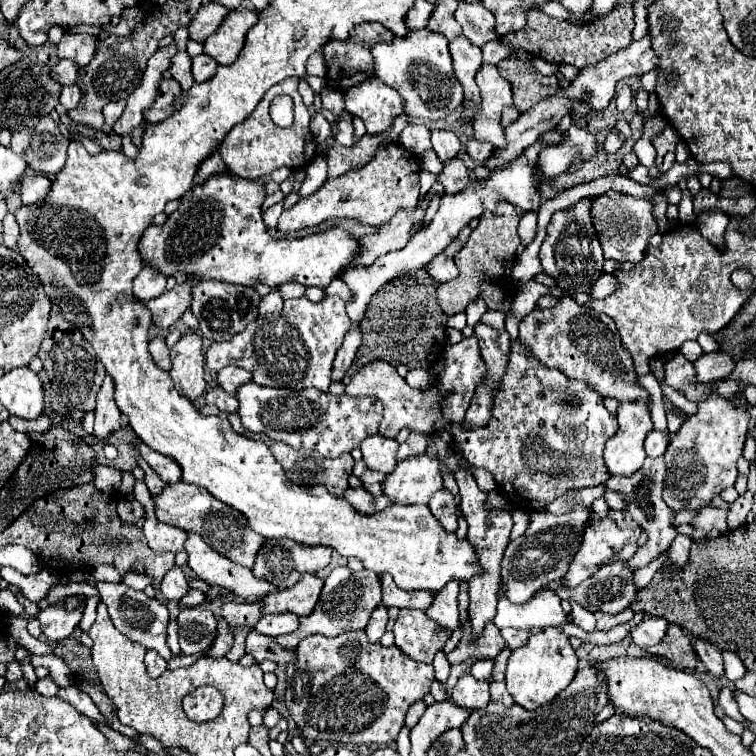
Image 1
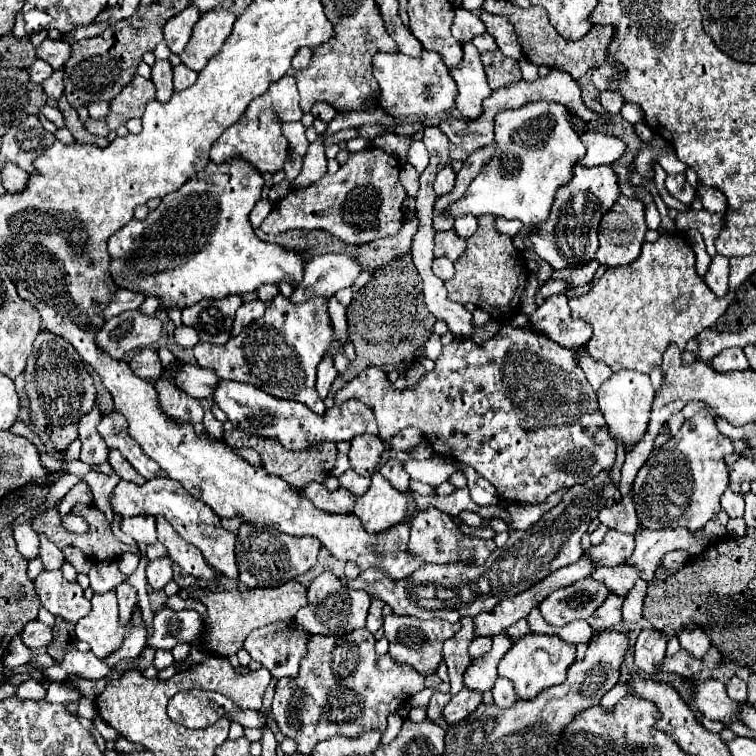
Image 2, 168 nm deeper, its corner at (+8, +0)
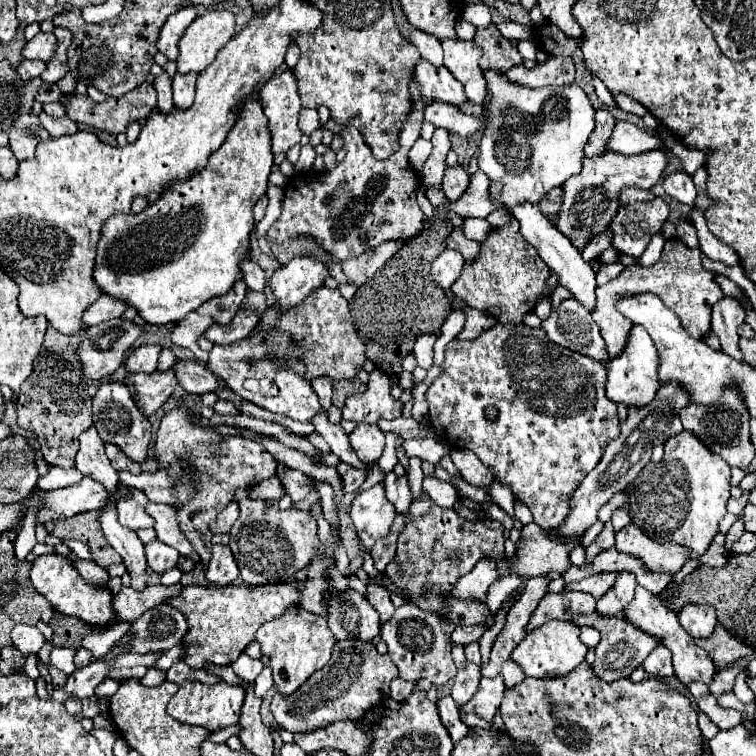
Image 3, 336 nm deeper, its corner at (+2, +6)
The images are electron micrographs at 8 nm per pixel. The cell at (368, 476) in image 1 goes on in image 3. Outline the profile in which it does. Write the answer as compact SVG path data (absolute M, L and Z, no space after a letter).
M339 463L339 465L337 465L337 473L339 473L341 481L343 481L343 491L347 491L347 493L359 491L361 483L363 483L365 477L367 477L367 471L361 473L361 469L353 469L353 467L345 465L345 463Z

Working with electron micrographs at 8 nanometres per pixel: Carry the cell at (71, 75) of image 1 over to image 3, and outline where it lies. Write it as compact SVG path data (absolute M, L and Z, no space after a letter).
M23 61L19 67L17 67L17 75L27 81L27 79L33 79L37 77L39 73L45 71L45 63L43 61Z

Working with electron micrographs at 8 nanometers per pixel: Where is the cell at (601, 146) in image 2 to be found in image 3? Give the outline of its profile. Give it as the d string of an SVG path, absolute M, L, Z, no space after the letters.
M617 121L607 145L609 151L623 153L623 155L637 155L653 149L663 149L663 147L665 141L659 135L651 135L649 131L639 129L629 121Z

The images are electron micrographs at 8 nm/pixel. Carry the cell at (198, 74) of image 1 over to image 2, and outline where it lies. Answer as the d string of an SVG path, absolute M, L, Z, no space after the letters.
M181 63L181 65L177 65L177 67L173 69L173 87L175 87L175 91L187 89L187 87L191 87L195 81L197 81L197 71L189 69L187 65Z

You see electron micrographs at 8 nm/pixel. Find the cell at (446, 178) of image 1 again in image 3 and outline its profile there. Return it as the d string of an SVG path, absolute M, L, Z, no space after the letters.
M449 167L447 171L445 171L445 177L443 177L443 193L447 195L447 199L449 201L457 201L463 193L465 193L465 189L467 189L467 185L469 185L469 173L467 173L467 169L465 167Z

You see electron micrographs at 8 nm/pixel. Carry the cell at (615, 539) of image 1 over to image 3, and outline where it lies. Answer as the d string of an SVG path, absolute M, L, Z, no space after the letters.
M629 523L627 527L623 527L617 533L615 549L619 549L621 553L639 557L641 561L645 561L645 565L651 571L669 573L669 575L677 575L679 569L683 567L683 563L690 558L691 553L689 549L676 543L663 543L661 545L659 541L649 539L633 523Z

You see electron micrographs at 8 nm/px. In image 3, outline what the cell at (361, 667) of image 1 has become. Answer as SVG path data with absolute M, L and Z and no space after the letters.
M339 641L333 661L325 669L317 671L293 697L281 697L275 693L271 701L271 713L279 727L291 733L309 733L323 729L335 721L357 721L371 707L389 697L389 683L399 675L389 655L379 655L373 643Z

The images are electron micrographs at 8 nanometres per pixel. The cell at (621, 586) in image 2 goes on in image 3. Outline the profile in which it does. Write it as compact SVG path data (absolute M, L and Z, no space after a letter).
M597 573L597 575L591 575L591 577L587 577L587 579L569 583L569 585L565 585L565 589L567 589L567 591L571 589L571 591L591 593L595 599L599 599L599 597L603 597L603 595L607 593L607 589L613 585L615 575L617 575L617 573Z

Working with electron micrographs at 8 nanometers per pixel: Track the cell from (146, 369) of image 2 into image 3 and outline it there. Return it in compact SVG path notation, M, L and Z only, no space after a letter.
M139 345L135 347L127 361L125 361L125 369L127 373L153 373L157 369L157 357L161 353L159 345Z

